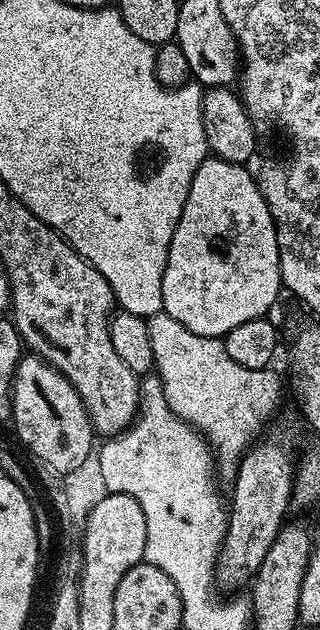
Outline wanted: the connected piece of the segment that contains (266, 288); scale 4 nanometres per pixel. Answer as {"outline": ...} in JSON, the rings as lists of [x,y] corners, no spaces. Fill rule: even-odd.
{"outline":[[[209,156],[198,167],[186,195],[186,207],[178,219],[170,255],[162,275],[163,312],[169,313],[194,335],[224,338],[234,327],[250,319],[268,317],[276,296],[282,293],[278,239],[270,207],[251,168]]]}

